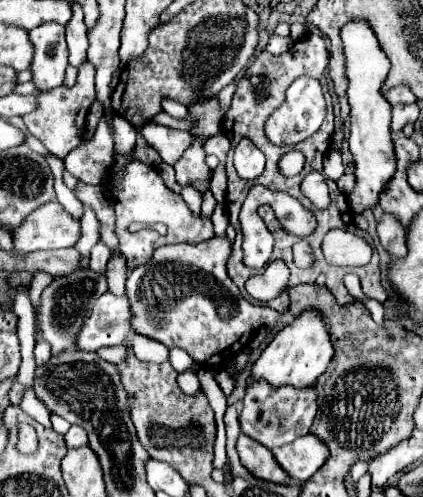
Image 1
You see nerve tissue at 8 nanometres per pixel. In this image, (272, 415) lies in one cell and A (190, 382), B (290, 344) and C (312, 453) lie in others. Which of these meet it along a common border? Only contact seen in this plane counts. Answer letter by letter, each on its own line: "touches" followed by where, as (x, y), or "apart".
A: apart
B: touches (282, 386)
C: touches (289, 443)

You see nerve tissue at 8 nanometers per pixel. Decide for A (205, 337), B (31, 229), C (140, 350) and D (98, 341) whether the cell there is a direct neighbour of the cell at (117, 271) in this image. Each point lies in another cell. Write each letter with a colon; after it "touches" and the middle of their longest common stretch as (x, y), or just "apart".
A: touches (125, 282)
B: apart
C: apart
D: touches (114, 294)

